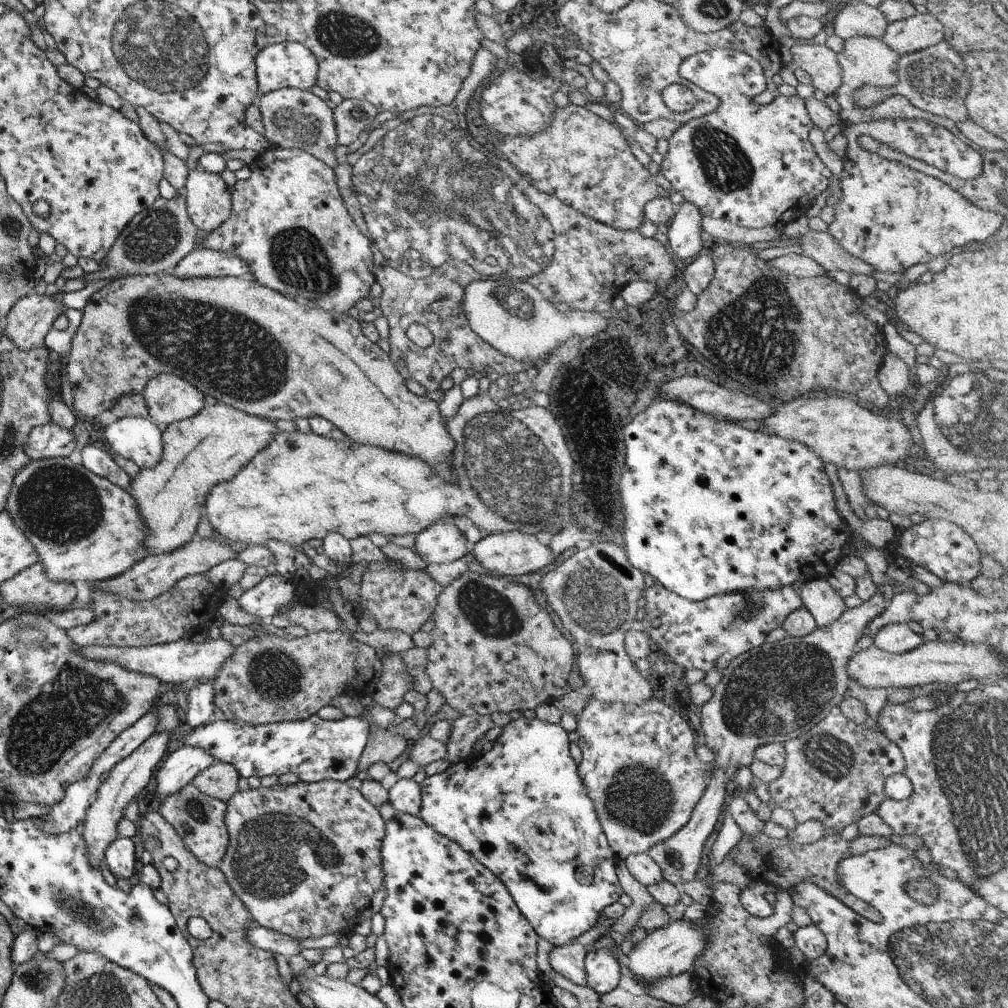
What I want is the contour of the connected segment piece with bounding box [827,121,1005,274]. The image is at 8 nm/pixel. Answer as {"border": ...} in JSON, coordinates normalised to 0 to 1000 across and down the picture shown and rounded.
{"border":[[[870,120],[844,122],[835,127],[839,137],[839,155],[831,179],[834,192],[827,204],[826,218],[820,224],[822,234],[844,254],[856,258],[870,270],[896,272],[906,262],[918,262],[928,254],[936,254],[945,246],[961,240],[975,240],[985,235],[997,218],[994,212],[973,208],[937,181],[892,161],[878,159],[853,146],[858,125],[872,125]]]}

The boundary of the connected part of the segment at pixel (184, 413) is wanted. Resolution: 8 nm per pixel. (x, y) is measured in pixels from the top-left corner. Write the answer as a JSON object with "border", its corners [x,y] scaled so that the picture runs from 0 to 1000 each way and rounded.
{"border":[[[166,369],[148,375],[141,392],[147,414],[159,424],[193,413],[201,405],[202,392],[186,377]]]}

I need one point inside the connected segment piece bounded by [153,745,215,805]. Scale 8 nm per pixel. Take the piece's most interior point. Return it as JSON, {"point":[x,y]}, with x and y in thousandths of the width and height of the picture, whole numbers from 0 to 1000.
{"point":[181,759]}

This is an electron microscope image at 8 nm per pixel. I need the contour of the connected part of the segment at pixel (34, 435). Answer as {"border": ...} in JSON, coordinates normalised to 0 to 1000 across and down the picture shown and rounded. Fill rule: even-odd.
{"border":[[[49,419],[29,427],[23,448],[30,457],[48,454],[66,454],[74,444],[68,426],[59,425]]]}

